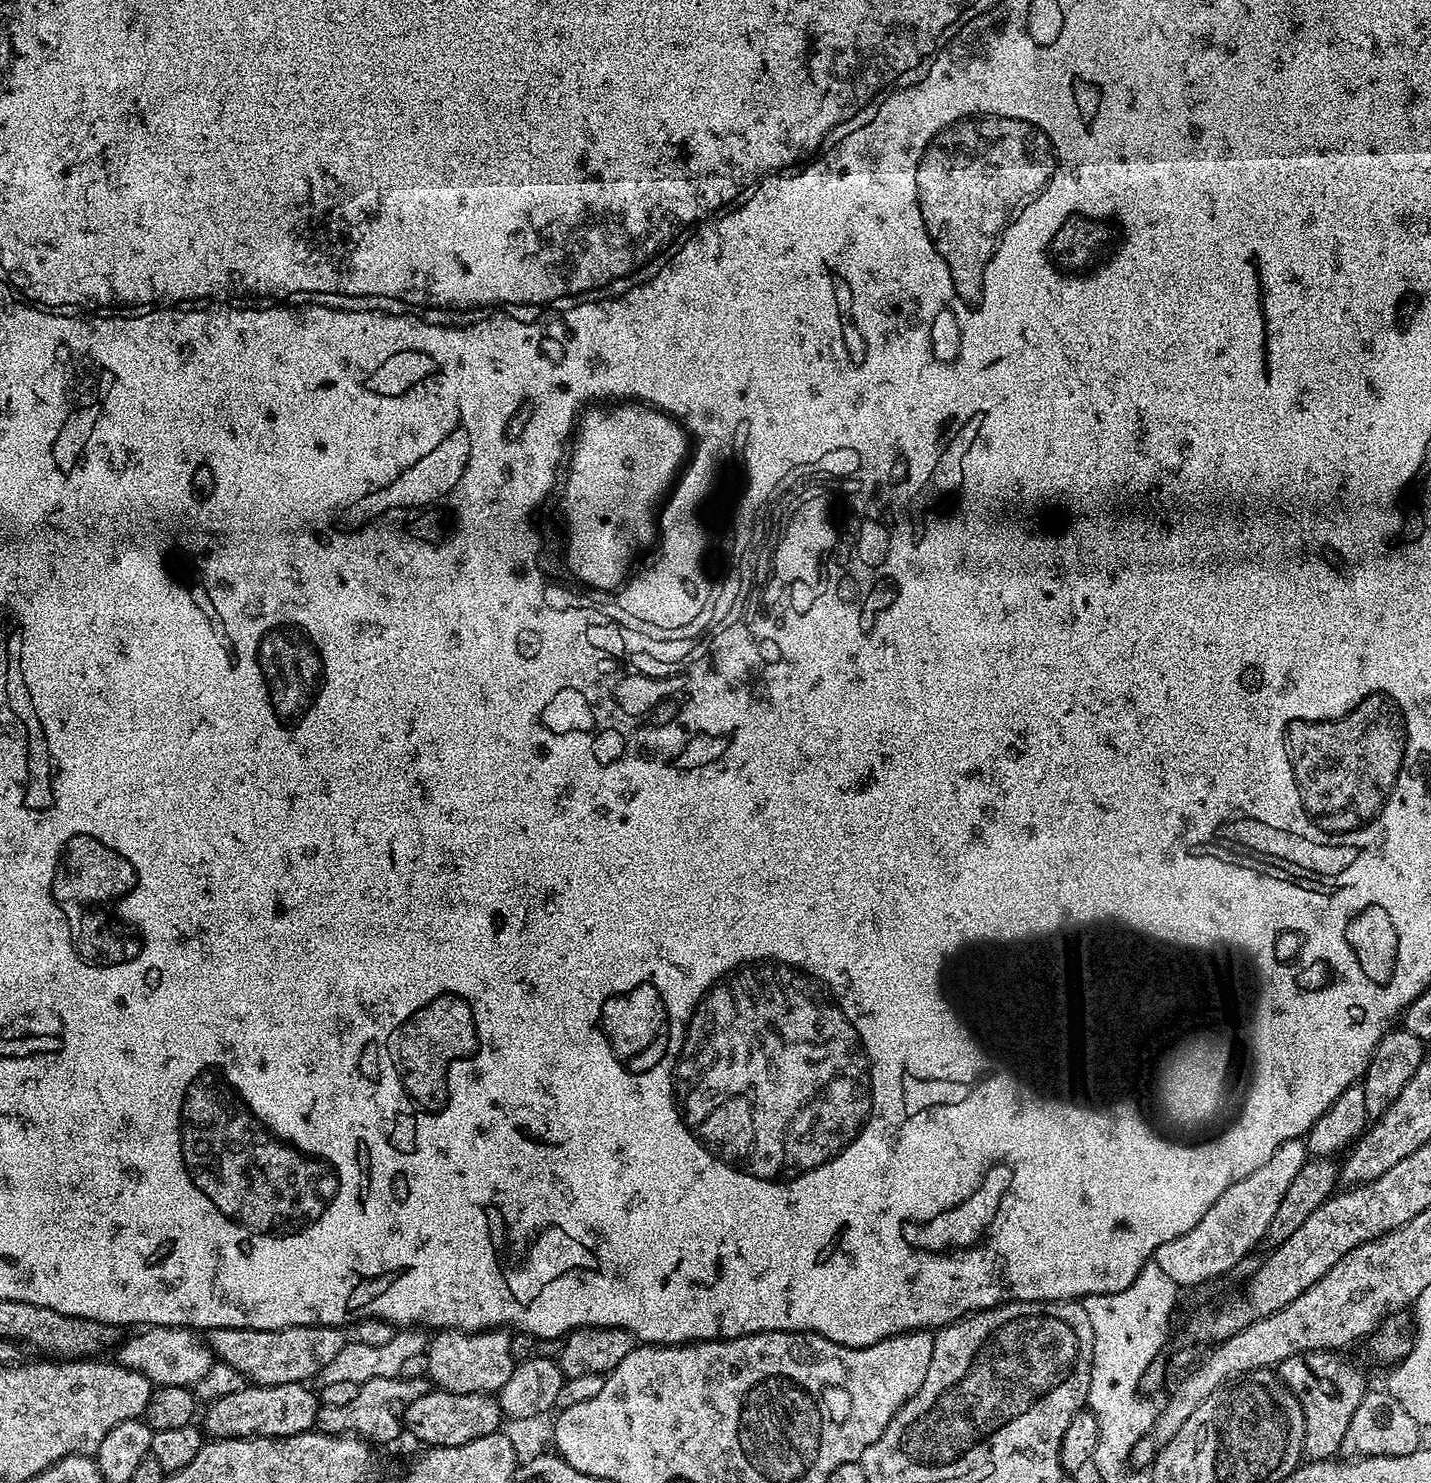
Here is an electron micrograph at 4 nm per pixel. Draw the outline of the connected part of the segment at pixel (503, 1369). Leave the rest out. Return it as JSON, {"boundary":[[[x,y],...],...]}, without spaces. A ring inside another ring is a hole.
{"boundary":[[[457,1328],[440,1330],[428,1341],[426,1355],[428,1358],[427,1379],[439,1391],[454,1394],[489,1394],[499,1393],[502,1386],[506,1386],[510,1374],[517,1366],[517,1360],[510,1354],[512,1336],[504,1330],[485,1330],[483,1332],[460,1332]]]}

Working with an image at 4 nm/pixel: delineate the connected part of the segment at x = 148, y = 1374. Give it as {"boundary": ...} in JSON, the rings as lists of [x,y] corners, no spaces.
{"boundary":[[[149,1327],[140,1330],[137,1336],[123,1341],[115,1349],[115,1363],[124,1367],[125,1373],[137,1372],[147,1378],[154,1386],[195,1386],[199,1379],[213,1368],[212,1349],[203,1339],[200,1340],[190,1328]]]}

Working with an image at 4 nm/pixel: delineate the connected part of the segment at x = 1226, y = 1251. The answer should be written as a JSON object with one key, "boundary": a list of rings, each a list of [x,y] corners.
{"boundary":[[[1303,1139],[1280,1144],[1278,1150],[1270,1154],[1270,1162],[1266,1162],[1266,1166],[1258,1166],[1254,1174],[1246,1174],[1246,1178],[1227,1188],[1222,1198],[1218,1198],[1218,1202],[1198,1218],[1198,1226],[1186,1230],[1186,1234],[1178,1234],[1178,1238],[1170,1238],[1170,1242],[1162,1242],[1154,1262],[1162,1266],[1163,1273],[1181,1289],[1204,1284],[1238,1267],[1255,1250],[1256,1243],[1259,1245],[1263,1241],[1290,1182],[1294,1182],[1307,1159],[1308,1149]]]}

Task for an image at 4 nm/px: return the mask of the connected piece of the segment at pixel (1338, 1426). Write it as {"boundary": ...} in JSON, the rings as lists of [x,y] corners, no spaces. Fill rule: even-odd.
{"boundary":[[[1336,1350],[1299,1352],[1278,1366],[1280,1381],[1295,1394],[1302,1408],[1304,1454],[1309,1461],[1331,1460],[1340,1452],[1350,1418],[1354,1418],[1354,1410],[1358,1410],[1366,1391],[1363,1370],[1340,1356]]]}

